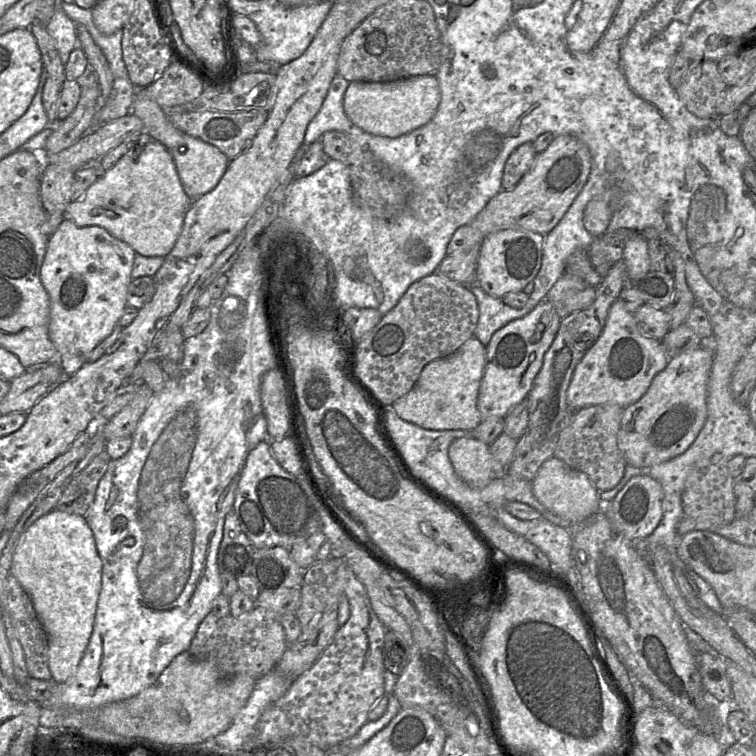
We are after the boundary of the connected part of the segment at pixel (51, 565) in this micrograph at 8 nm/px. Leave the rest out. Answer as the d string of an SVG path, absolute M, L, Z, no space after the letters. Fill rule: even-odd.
M60 510L40 517L21 537L10 573L29 595L47 634L52 680L67 682L76 673L92 635L102 584L102 560L85 517Z

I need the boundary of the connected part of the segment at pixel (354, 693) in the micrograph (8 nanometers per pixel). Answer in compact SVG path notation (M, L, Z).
M351 569L346 571L348 579L343 589L343 598L349 602L348 621L340 626L332 643L312 667L298 677L285 694L262 713L251 737L244 744L243 751L251 751L259 746L288 738L304 739L324 750L336 748L341 742L357 734L368 722L370 709L385 694L382 649L387 629L373 611L364 584Z

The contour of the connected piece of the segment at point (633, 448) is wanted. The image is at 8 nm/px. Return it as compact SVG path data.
M701 346L670 358L666 368L653 378L646 393L623 409L617 444L626 464L651 467L689 448L706 421L707 385L713 360L714 352Z

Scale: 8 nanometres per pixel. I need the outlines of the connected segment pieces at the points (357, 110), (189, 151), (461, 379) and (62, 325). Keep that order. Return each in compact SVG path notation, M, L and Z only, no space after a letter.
M422 75L390 82L350 82L343 106L348 118L363 131L396 138L427 124L435 115L440 101L441 91L436 76Z
M139 88L135 89L135 100L132 104L132 112L142 120L144 124L144 130L156 141L166 146L166 148L173 156L179 178L186 194L190 197L191 200L196 200L204 194L212 191L218 185L227 170L230 162L227 156L222 153L217 147L177 129L169 121L166 111L162 109L156 102L154 102L150 98L141 98L139 95L136 95L136 91L138 89Z
M473 336L451 355L428 363L413 388L392 407L402 420L427 430L473 431L483 420L477 399L485 362L486 347Z
M66 218L49 239L41 280L50 297L49 336L67 377L88 362L95 347L108 337L127 307L128 287L136 252L100 226L77 226Z

